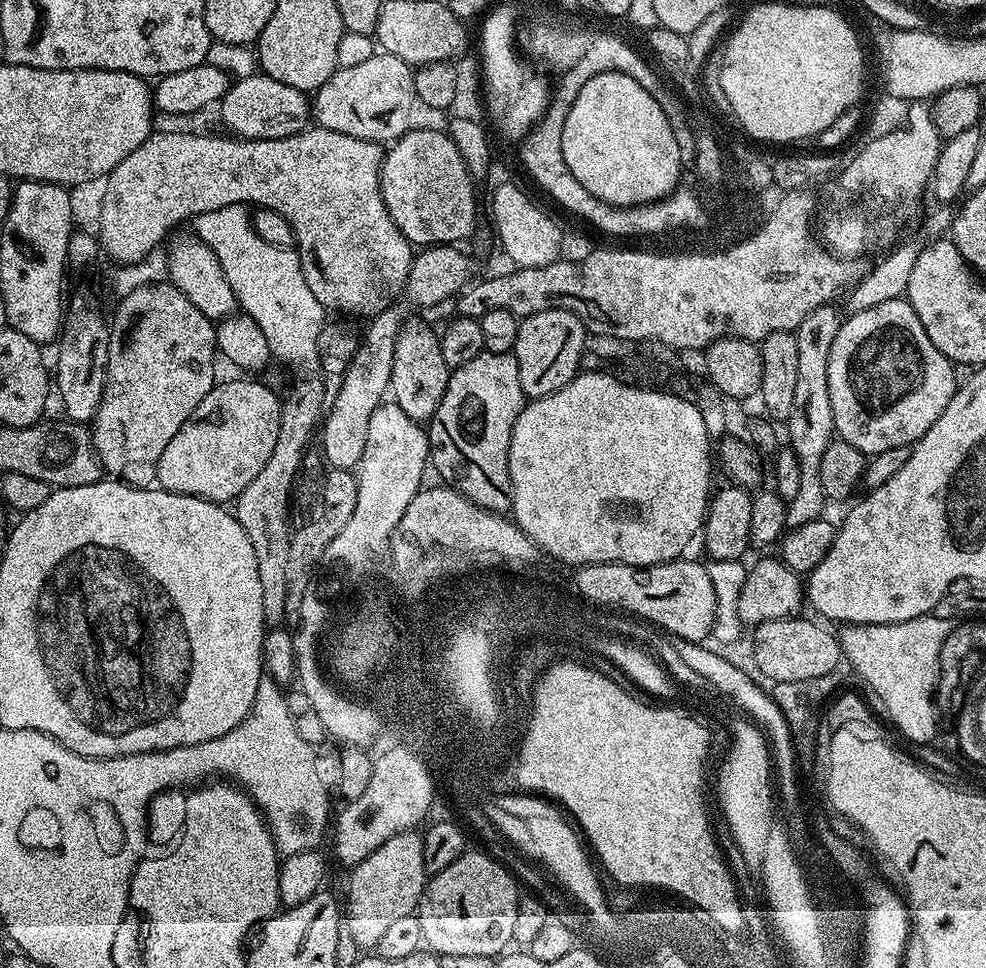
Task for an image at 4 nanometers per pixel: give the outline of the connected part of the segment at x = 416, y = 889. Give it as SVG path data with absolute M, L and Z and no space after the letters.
M419 831L399 832L366 854L362 862L351 865L348 897L342 900L342 924L350 930L360 950L375 950L390 925L419 909L420 900L424 897L424 885L430 879L422 858L423 841Z

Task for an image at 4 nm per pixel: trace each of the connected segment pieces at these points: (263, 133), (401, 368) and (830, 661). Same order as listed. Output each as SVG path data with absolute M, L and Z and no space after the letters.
M253 74L229 83L226 94L218 102L220 120L231 135L241 140L269 140L286 138L302 132L310 124L310 100L307 95L286 82L274 82L274 78Z
M405 319L394 346L394 370L390 385L390 396L394 403L406 410L411 420L431 421L442 402L442 394L446 394L449 375L450 369L446 366L446 358L442 358L437 329L427 328L420 320Z
M802 618L770 619L753 627L750 639L753 644L756 671L770 682L792 682L820 678L837 671L843 659L839 637L824 627Z

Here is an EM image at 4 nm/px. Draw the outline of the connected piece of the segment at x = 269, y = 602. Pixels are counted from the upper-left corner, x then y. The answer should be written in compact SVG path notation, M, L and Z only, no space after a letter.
M300 380L289 390L288 400L286 396L282 404L278 442L274 442L270 459L254 477L254 482L250 482L250 486L246 486L246 490L242 490L242 494L234 501L236 521L242 526L242 530L246 530L246 538L250 538L250 546L254 546L254 558L258 561L258 579L262 586L264 618L272 626L279 625L284 619L285 567L291 542L290 527L288 528L288 499L292 496L292 483L295 482L296 471L304 460L308 439L311 436L313 439L325 408L324 388L318 381Z

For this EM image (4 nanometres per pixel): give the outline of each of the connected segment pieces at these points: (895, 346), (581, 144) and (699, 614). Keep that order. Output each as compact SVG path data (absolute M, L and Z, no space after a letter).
M907 299L887 300L882 302L882 306L870 306L870 310L851 313L841 323L838 334L834 338L834 346L830 346L830 410L834 410L836 436L850 442L850 446L854 446L869 457L877 456L882 450L891 450L893 446L915 444L917 440L922 438L922 434L926 434L926 430L930 430L930 426L934 426L934 422L938 422L938 414L942 414L942 410L946 410L950 398L957 390L958 385L954 378L952 365L952 361L947 360L940 353L938 346L934 346L934 342L930 342L918 314L914 314L914 310L908 304Z
M611 70L602 74L594 74L594 78L583 81L576 89L576 97L570 106L570 114L566 114L566 122L562 126L562 158L566 158L566 166L570 170L570 174L574 174L574 178L578 178L578 182L582 182L582 186L586 186L586 190L590 190L590 194L594 194L594 198L619 208L633 207L636 204L653 204L656 200L671 196L681 183L680 167L682 167L682 161L680 142L674 138L673 121L671 119L668 121L668 116L664 112L667 112L665 105L656 102L639 82L624 72Z
M688 559L668 560L665 564L652 564L648 568L639 568L629 564L585 564L575 569L576 587L574 588L585 601L593 600L601 606L623 605L625 612L635 612L640 616L641 621L649 620L650 623L665 628L672 636L686 638L698 644L707 635L712 634L716 617L716 595L707 567L696 560Z

